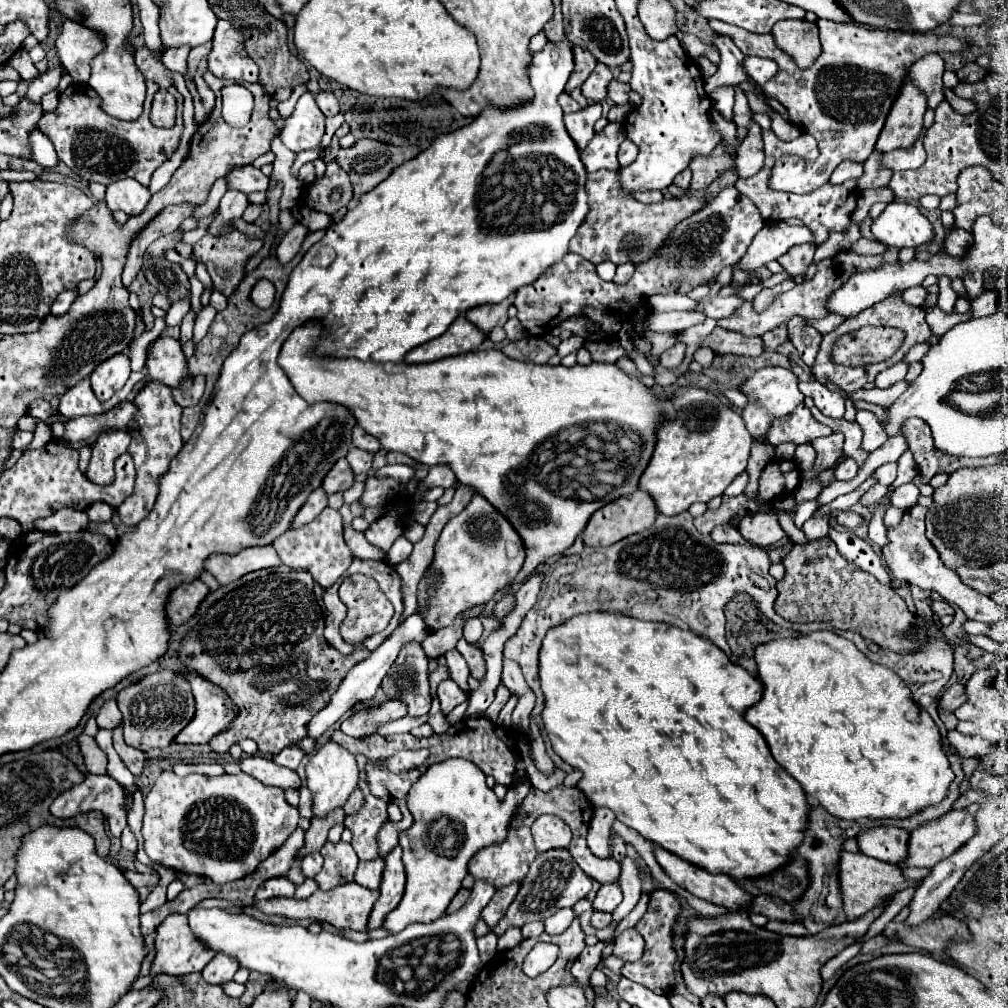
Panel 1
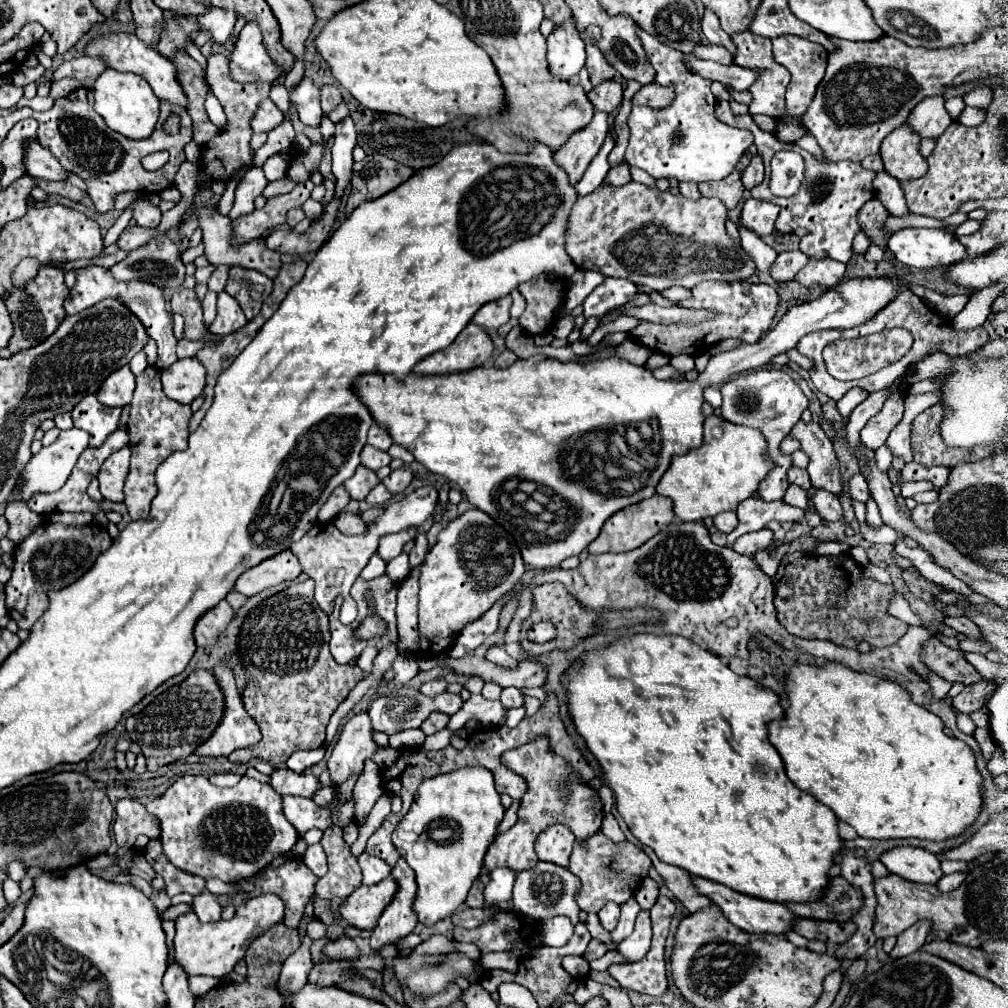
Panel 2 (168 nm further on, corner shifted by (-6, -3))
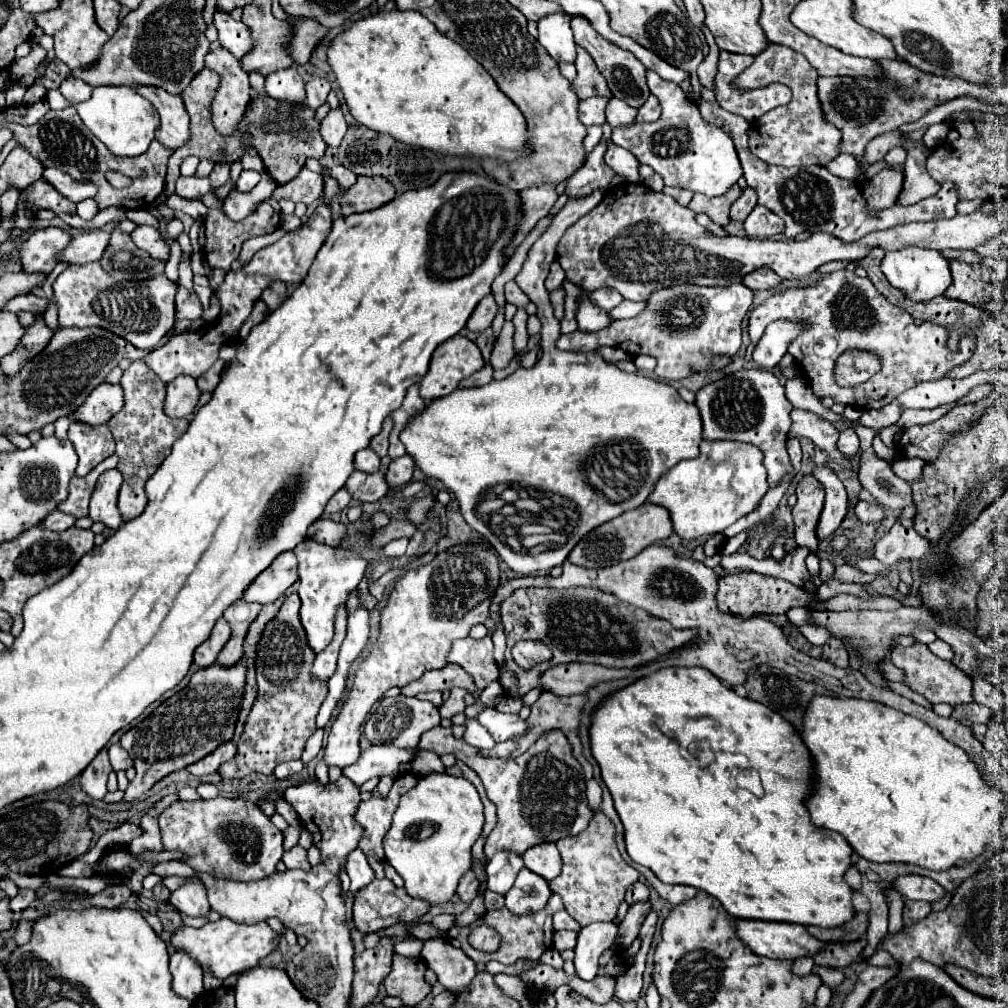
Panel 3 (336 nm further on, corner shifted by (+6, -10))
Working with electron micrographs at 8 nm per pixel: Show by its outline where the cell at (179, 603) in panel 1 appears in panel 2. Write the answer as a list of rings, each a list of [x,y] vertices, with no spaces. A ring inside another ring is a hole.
[[[222,599],[216,607],[212,607],[212,611],[204,613],[194,627],[194,639],[200,647],[206,645],[214,645],[218,635],[226,629],[228,621],[232,619],[232,607]]]

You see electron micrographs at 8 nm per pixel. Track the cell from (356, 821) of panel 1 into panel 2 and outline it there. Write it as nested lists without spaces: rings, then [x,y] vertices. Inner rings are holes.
[[[368,759],[364,763],[364,773],[358,777],[356,785],[354,785],[354,821],[358,823],[358,827],[362,827],[366,823],[366,817],[370,815],[376,799],[384,793],[382,781],[380,781],[380,767]]]

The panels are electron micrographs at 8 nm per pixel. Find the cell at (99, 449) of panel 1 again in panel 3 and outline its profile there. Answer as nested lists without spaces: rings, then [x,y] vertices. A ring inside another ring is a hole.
[[[106,470],[96,484],[96,490],[90,500],[90,518],[92,522],[102,522],[112,530],[118,530],[122,516],[118,512],[118,490],[122,486],[122,474],[118,470]]]

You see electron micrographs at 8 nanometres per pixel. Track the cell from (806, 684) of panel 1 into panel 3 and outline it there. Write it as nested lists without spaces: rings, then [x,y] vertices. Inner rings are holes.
[[[816,696],[804,716],[802,740],[816,768],[816,794],[808,798],[814,826],[840,832],[870,862],[916,864],[934,872],[972,862],[1000,834],[1004,794],[990,788],[970,756],[922,720],[878,702]]]

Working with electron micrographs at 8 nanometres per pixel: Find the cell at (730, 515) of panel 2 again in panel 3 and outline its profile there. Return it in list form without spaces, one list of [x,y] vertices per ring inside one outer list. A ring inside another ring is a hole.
[[[714,534],[714,536],[710,536],[710,538],[706,540],[706,546],[704,546],[704,554],[706,554],[706,556],[714,556],[714,554],[720,550],[722,542],[724,542],[724,538],[722,538],[720,534]]]

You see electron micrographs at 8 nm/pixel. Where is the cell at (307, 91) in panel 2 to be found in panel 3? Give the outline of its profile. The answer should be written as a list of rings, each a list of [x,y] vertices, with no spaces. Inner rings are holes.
[[[294,68],[276,70],[276,72],[268,74],[266,82],[264,82],[264,90],[268,96],[272,96],[276,100],[280,98],[280,100],[290,100],[290,102],[302,102],[306,98],[304,80],[300,78],[300,74]]]

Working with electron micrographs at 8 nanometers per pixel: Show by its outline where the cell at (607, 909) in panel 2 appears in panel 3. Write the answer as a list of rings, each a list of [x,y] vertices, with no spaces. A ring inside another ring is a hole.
[[[594,922],[584,926],[578,936],[578,944],[574,948],[574,968],[576,976],[582,980],[594,980],[598,974],[598,958],[604,950],[608,950],[618,934],[618,926],[614,922]]]

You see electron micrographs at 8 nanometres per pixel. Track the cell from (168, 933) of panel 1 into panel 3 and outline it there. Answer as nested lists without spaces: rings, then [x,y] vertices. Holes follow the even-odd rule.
[[[220,918],[218,922],[208,922],[200,930],[184,926],[172,936],[172,946],[186,950],[202,966],[208,964],[214,976],[224,980],[232,974],[244,972],[248,968],[256,968],[262,958],[266,958],[274,948],[278,948],[278,932],[274,932],[266,922],[238,924],[228,918]]]

